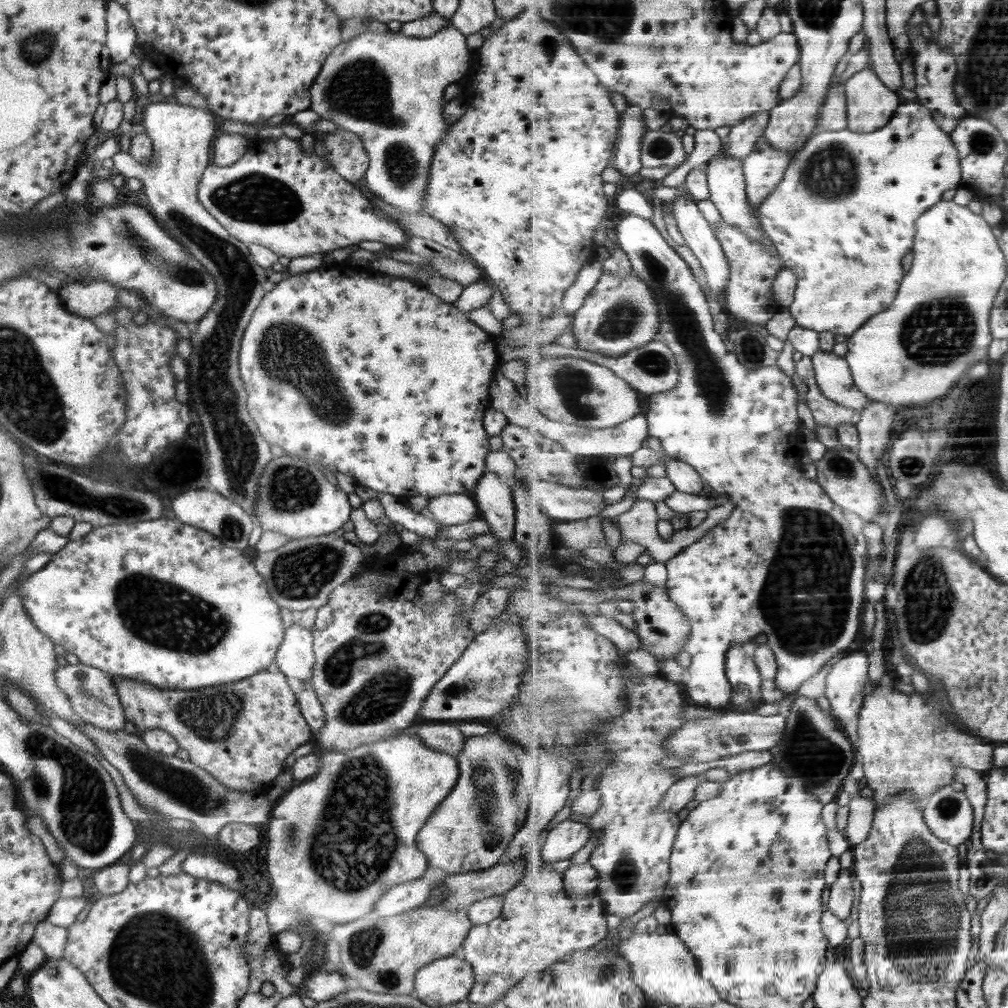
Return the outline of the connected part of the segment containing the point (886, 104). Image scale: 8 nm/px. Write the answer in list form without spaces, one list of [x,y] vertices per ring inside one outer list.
[[[868,67],[845,84],[849,97],[849,129],[869,133],[884,128],[897,116],[903,100]]]

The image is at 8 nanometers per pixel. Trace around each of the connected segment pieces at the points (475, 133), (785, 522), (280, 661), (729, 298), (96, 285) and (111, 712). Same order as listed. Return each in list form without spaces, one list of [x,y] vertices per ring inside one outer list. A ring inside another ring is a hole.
[[[529,5],[484,39],[482,46],[473,53],[472,69],[475,74],[470,80],[474,80],[476,84],[474,90],[464,96],[466,112],[458,122],[452,123],[446,129],[446,135],[433,149],[421,210],[448,228],[466,257],[482,270],[484,279],[500,290],[512,321],[519,324],[540,324],[564,307],[566,292],[577,282],[582,269],[596,259],[599,248],[596,243],[598,226],[608,217],[610,210],[610,198],[604,192],[604,172],[610,166],[614,150],[617,150],[616,142],[621,138],[620,110],[612,102],[612,92],[602,84],[597,72],[586,63],[573,40],[558,27],[558,23],[542,16],[540,9],[538,13],[532,13]]]
[[[628,214],[617,226],[615,242],[617,246],[628,252],[634,274],[642,276],[646,280],[646,284],[650,284],[652,292],[657,293],[658,304],[662,308],[662,330],[658,340],[670,345],[681,368],[681,382],[678,383],[678,387],[674,387],[672,391],[646,398],[649,403],[647,416],[650,422],[650,435],[655,436],[662,442],[663,448],[670,454],[671,458],[684,459],[692,464],[694,468],[697,468],[705,482],[708,482],[714,488],[716,494],[736,502],[736,509],[730,517],[712,527],[698,541],[680,552],[679,556],[666,563],[669,570],[669,580],[667,582],[669,596],[672,597],[674,603],[678,604],[678,608],[682,608],[686,612],[686,616],[690,616],[689,620],[693,622],[693,635],[690,636],[690,642],[686,643],[685,650],[693,657],[692,664],[688,668],[688,678],[683,684],[687,698],[692,700],[694,704],[705,706],[712,711],[725,710],[725,707],[732,702],[732,692],[734,692],[727,669],[729,652],[734,646],[744,646],[744,644],[748,644],[748,642],[752,642],[752,640],[761,636],[766,638],[770,648],[774,650],[774,655],[780,665],[778,676],[774,680],[777,688],[782,690],[784,695],[798,695],[800,686],[806,680],[810,680],[816,672],[820,672],[822,666],[828,665],[828,662],[832,658],[836,658],[840,652],[845,652],[848,646],[860,636],[865,611],[862,606],[866,604],[867,596],[866,580],[868,580],[868,574],[866,572],[869,572],[867,562],[864,562],[864,566],[858,564],[862,556],[856,556],[856,560],[854,560],[854,546],[858,546],[858,540],[856,540],[856,534],[850,530],[852,526],[850,526],[848,518],[844,516],[844,513],[846,513],[845,508],[836,504],[833,497],[826,492],[826,489],[817,479],[806,478],[804,473],[803,464],[807,460],[808,451],[806,451],[806,444],[804,444],[806,438],[800,435],[800,428],[803,427],[802,418],[800,418],[800,412],[798,412],[800,390],[794,385],[794,376],[786,374],[780,366],[772,365],[768,368],[751,370],[736,356],[732,355],[732,352],[726,348],[723,334],[716,332],[714,329],[715,316],[710,312],[708,296],[706,296],[704,288],[696,281],[696,275],[690,268],[690,264],[668,244],[664,234],[650,220],[646,220],[638,214]]]
[[[295,614],[294,622],[285,630],[276,653],[275,662],[281,673],[301,684],[309,684],[315,662],[313,644],[312,632],[299,626],[298,614]]]
[[[723,218],[720,223],[714,225],[714,228],[716,228],[718,238],[722,241],[726,254],[729,256],[732,267],[732,278],[730,278],[728,292],[723,301],[725,308],[731,314],[743,317],[749,323],[766,325],[778,313],[790,310],[790,307],[785,307],[776,300],[774,283],[776,283],[776,277],[780,271],[786,268],[786,264],[782,254],[778,252],[774,240],[768,236],[762,220],[761,225],[766,234],[766,238],[762,242],[752,240],[742,228],[730,225]]]
[[[106,279],[75,280],[62,285],[57,295],[68,312],[87,319],[113,311],[118,305],[117,287]]]
[[[66,663],[58,666],[54,677],[56,677],[56,685],[68,696],[72,709],[84,721],[106,731],[119,731],[124,728],[126,717],[117,694],[116,681],[108,673],[87,664]]]

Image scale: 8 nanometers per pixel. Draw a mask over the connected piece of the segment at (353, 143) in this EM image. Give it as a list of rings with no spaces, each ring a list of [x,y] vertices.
[[[339,128],[328,132],[324,146],[328,164],[344,180],[356,185],[369,166],[368,154],[359,136],[352,131]]]

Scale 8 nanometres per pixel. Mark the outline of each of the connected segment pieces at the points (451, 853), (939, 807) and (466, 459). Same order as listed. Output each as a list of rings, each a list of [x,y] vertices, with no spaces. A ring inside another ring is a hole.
[[[495,729],[484,736],[466,738],[462,752],[455,756],[460,770],[456,784],[432,811],[416,837],[416,845],[426,855],[428,866],[442,868],[448,875],[488,869],[499,862],[500,855],[508,849],[514,835],[521,830],[526,818],[526,800],[522,800],[522,796],[526,796],[526,788],[518,774],[518,760],[512,756],[516,754],[516,747],[508,740],[508,737]]]
[[[948,785],[925,803],[923,811],[930,828],[948,844],[959,847],[975,840],[973,832],[977,814],[965,790],[954,790]]]
[[[334,266],[318,267],[275,284],[256,307],[242,340],[238,364],[240,378],[248,394],[247,408],[250,418],[256,422],[258,432],[272,446],[282,448],[286,454],[294,454],[319,466],[334,466],[338,472],[354,478],[357,485],[392,494],[402,500],[411,496],[427,496],[429,499],[449,494],[471,494],[486,470],[489,436],[483,426],[484,411],[490,406],[490,381],[503,351],[498,339],[471,321],[468,313],[458,310],[454,304],[442,302],[428,289],[408,280],[391,277],[370,269],[338,270]]]

